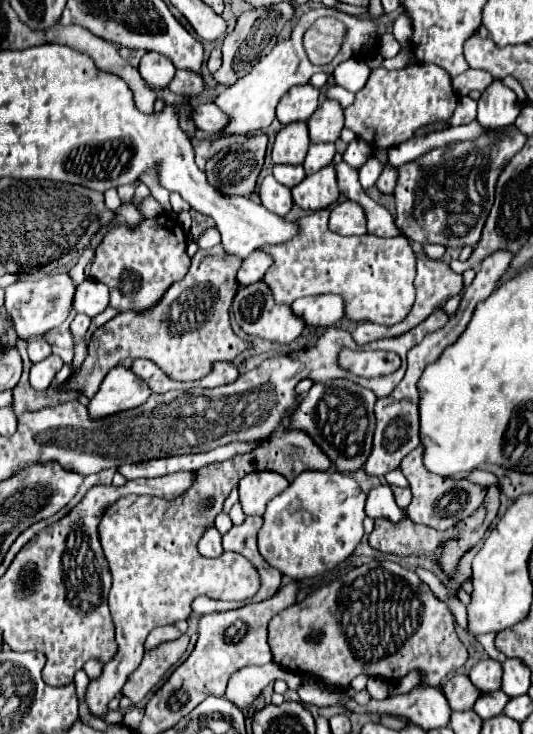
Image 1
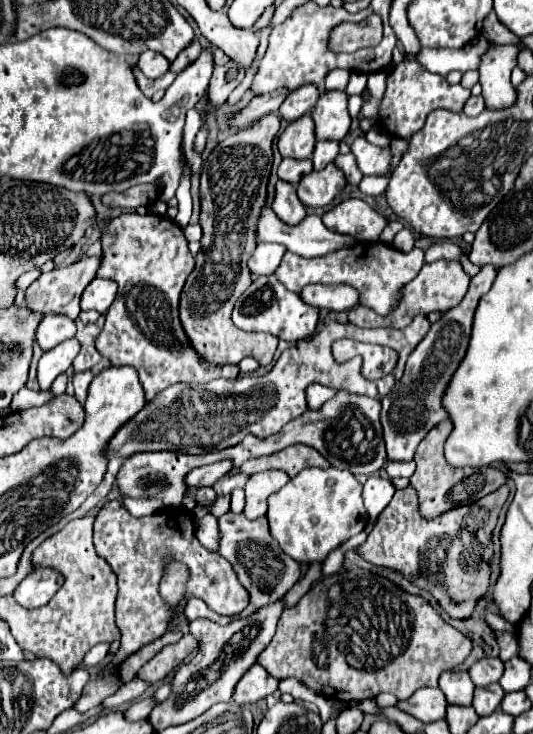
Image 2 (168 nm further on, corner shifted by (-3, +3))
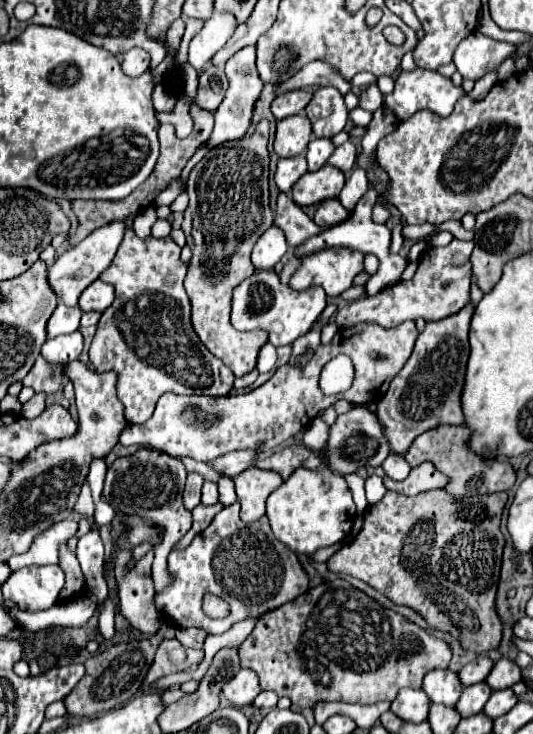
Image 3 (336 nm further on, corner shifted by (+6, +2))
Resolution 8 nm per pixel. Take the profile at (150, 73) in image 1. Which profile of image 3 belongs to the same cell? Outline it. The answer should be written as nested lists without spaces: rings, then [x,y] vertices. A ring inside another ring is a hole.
[[[131,48],[123,54],[123,72],[127,76],[141,76],[149,68],[149,54],[139,48]]]

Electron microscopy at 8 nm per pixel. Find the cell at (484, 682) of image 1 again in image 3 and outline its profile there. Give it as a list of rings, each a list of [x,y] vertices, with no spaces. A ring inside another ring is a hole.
[[[479,656],[477,660],[473,660],[473,662],[469,662],[467,666],[461,668],[459,680],[461,680],[463,686],[471,686],[471,684],[477,684],[477,682],[483,682],[489,676],[491,668],[493,668],[491,658]]]

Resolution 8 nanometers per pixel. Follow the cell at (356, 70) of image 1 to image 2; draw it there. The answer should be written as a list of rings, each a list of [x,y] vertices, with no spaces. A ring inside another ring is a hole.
[[[352,71],[350,73],[350,81],[348,81],[348,85],[346,85],[346,93],[348,95],[360,95],[362,91],[364,91],[364,87],[366,87],[366,73],[358,73],[358,71]]]

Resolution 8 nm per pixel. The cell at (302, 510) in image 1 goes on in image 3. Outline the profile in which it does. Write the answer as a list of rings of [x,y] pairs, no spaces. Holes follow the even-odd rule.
[[[321,464],[317,470],[295,470],[275,492],[267,498],[267,516],[277,540],[297,554],[313,554],[319,548],[341,542],[353,528],[355,502],[343,476],[323,474],[331,470]]]

